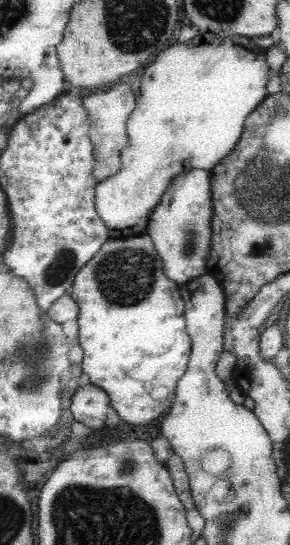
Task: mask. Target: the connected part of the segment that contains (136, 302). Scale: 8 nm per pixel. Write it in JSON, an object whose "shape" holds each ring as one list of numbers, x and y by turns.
{"shape":[[147,233,126,239,108,238,74,276,69,296,77,304,78,343,83,351,82,379,100,387,110,397,110,407,124,423,146,425,174,399,178,377,186,369,192,341,182,317,183,300,176,285,163,272,162,262]]}

